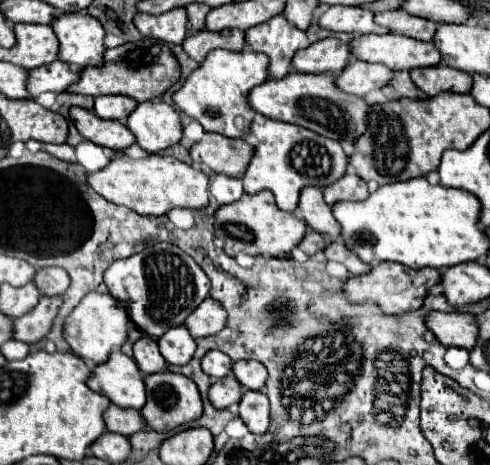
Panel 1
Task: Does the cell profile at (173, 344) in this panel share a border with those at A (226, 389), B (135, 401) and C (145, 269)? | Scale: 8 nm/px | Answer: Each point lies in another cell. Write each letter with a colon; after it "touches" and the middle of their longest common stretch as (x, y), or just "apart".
A: apart
B: apart
C: touches (169, 329)

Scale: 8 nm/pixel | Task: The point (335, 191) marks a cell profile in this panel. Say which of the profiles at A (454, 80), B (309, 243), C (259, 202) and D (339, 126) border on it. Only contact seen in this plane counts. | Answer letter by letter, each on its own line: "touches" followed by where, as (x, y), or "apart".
A: apart
B: apart
C: apart
D: apart

